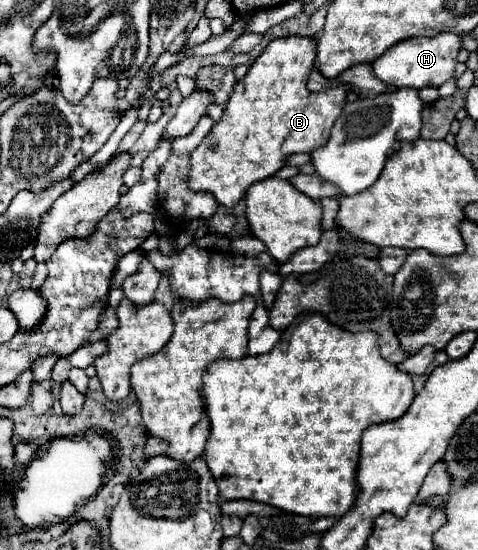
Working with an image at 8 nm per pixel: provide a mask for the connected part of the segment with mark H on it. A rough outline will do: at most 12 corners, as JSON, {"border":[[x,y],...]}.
{"border":[[412,37],[372,63],[388,87],[440,87],[462,37]]}

